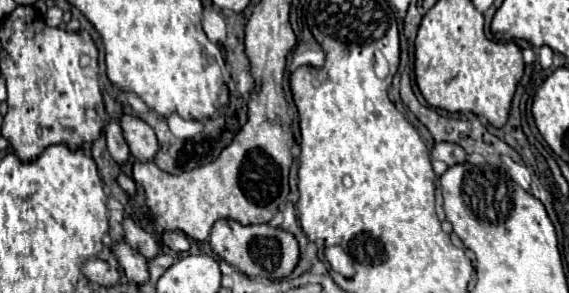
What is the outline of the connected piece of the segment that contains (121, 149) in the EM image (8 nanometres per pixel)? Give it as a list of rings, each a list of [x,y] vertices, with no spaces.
[[[112,120],[106,126],[106,142],[108,142],[108,152],[114,158],[114,162],[120,166],[126,166],[130,162],[130,150],[128,150],[128,144],[124,140],[122,128],[116,120]]]

